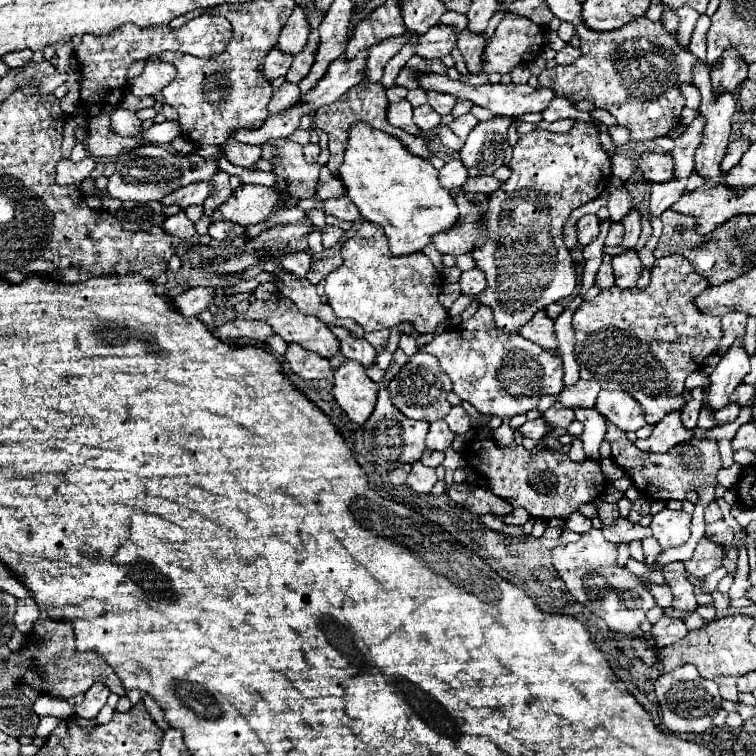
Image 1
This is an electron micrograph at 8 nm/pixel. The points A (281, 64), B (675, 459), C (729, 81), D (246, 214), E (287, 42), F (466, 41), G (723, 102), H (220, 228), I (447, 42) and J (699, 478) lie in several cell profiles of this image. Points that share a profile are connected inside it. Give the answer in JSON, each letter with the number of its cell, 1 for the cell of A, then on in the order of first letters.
{"A":1,"B":2,"C":3,"D":4,"E":5,"F":6,"G":7,"H":8,"I":9,"J":2}

